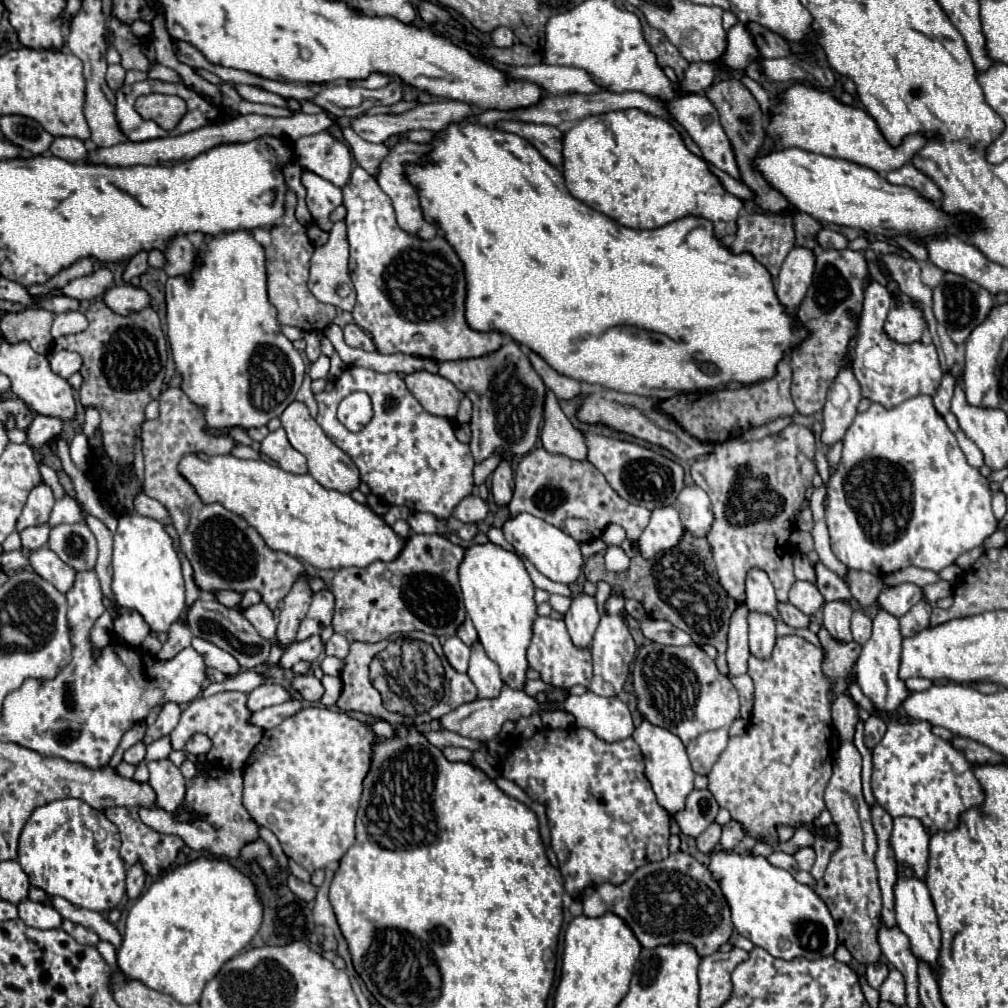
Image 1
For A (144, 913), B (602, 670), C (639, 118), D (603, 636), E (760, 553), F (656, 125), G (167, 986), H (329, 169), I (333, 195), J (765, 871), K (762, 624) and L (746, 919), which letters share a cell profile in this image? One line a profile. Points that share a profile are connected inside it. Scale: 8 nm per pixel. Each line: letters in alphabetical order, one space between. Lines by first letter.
A G
B D
C F
E
H
I
J L
K

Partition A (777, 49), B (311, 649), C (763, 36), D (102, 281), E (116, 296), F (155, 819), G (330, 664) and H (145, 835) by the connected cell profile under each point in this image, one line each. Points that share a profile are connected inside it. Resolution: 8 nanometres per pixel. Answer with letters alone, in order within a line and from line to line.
A C
B
D
E
F
G
H

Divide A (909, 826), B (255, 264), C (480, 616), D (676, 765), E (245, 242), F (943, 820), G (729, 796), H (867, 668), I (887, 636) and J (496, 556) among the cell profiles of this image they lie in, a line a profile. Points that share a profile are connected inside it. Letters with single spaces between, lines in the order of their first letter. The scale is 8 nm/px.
A
B E
C J
D
F
G
H I

